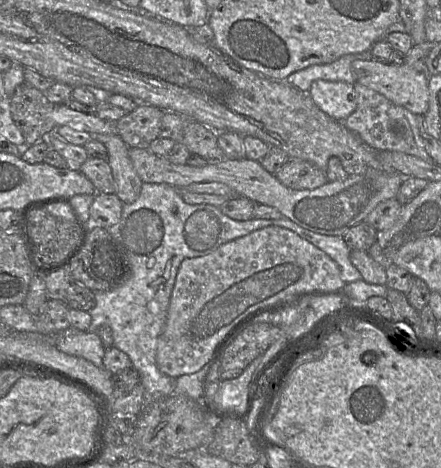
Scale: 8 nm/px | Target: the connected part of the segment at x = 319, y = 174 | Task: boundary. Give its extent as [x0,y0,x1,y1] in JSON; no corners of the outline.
[274,159,328,190]

